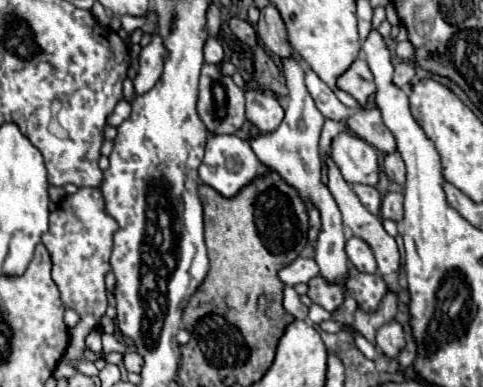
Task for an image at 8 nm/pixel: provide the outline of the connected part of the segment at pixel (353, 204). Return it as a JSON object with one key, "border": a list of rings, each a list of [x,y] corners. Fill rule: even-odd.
{"border":[[[326,156],[326,168],[328,168],[328,184],[326,184],[326,186],[328,186],[328,190],[332,192],[336,204],[338,204],[338,208],[340,208],[340,212],[342,212],[344,226],[346,226],[356,238],[362,238],[362,240],[372,248],[374,258],[376,258],[376,264],[378,264],[380,276],[386,280],[386,284],[388,284],[388,288],[390,288],[392,292],[400,292],[400,284],[398,284],[398,276],[400,276],[400,274],[398,274],[398,268],[400,268],[400,254],[398,254],[398,246],[396,246],[394,238],[382,228],[380,218],[374,216],[374,214],[370,214],[370,212],[360,204],[358,196],[352,192],[350,184],[342,178],[340,170],[336,168],[336,164],[332,162],[330,156]]]}

